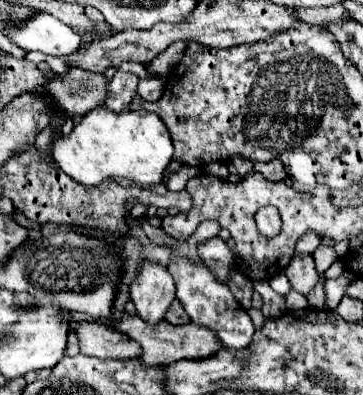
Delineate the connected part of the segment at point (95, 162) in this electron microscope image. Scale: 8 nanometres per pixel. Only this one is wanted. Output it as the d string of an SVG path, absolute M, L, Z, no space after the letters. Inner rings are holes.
M99 106L87 112L67 136L53 140L51 148L57 166L79 184L97 186L109 178L127 178L135 184L159 184L171 162L173 144L163 120L147 110L113 112Z

